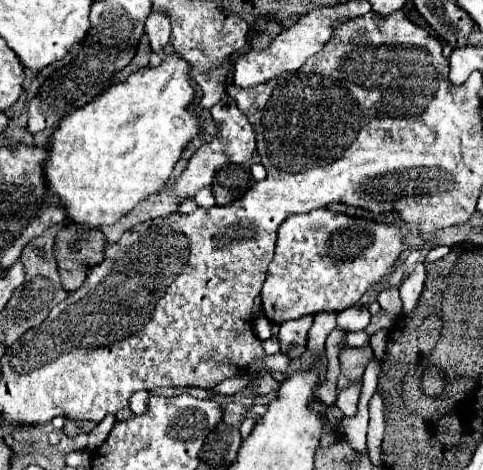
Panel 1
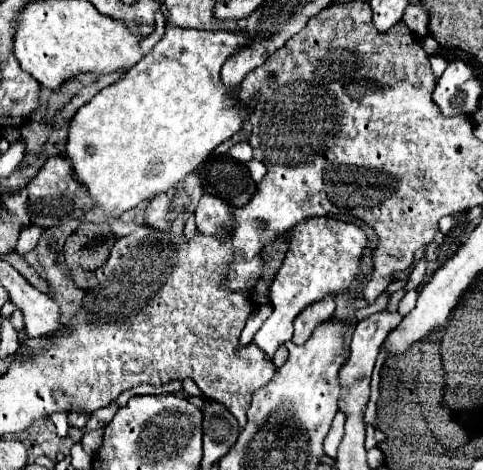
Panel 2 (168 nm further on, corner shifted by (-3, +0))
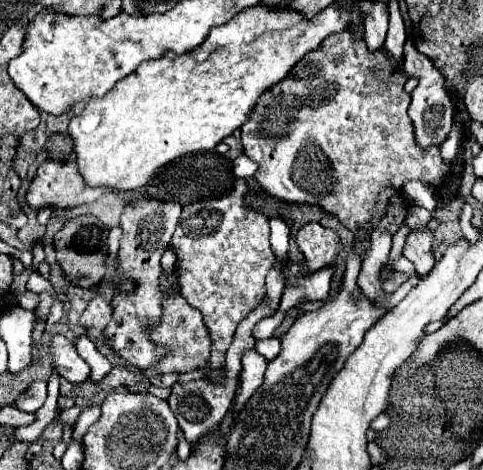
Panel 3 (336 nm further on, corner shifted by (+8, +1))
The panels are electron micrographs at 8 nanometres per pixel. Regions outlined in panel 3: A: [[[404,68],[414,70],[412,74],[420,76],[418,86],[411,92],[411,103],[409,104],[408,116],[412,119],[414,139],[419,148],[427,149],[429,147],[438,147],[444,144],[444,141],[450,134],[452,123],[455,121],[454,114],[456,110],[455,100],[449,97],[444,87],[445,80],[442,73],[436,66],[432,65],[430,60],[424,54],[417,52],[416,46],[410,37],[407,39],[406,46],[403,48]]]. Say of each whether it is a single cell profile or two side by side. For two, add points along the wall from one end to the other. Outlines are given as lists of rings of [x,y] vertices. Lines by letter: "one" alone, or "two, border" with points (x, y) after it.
A: one

